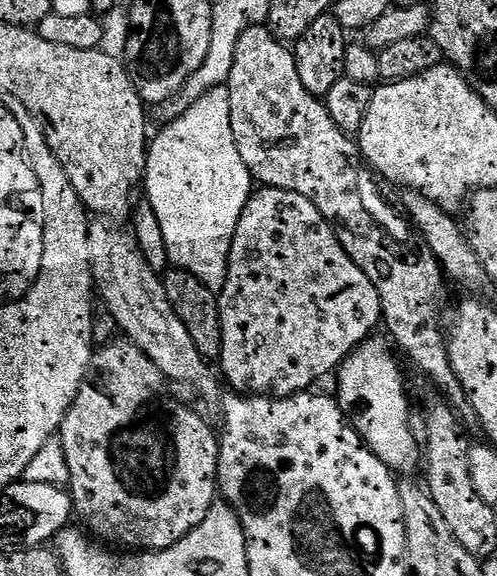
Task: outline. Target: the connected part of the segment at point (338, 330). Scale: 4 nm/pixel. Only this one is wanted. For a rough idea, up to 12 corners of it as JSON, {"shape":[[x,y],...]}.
{"shape":[[262,187],[217,294],[220,364],[311,388],[382,321],[304,195]]}

